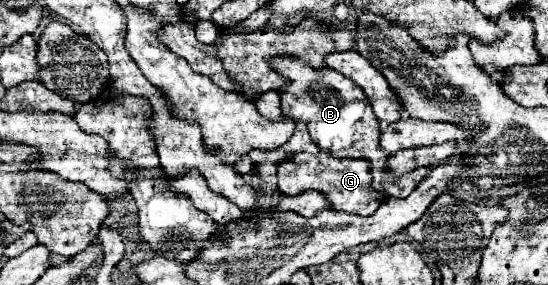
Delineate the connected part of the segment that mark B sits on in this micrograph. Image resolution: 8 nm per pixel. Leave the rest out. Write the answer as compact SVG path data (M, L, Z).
M275 55L269 61L269 65L275 73L287 79L287 85L277 89L281 95L283 115L305 121L311 139L319 145L321 151L327 151L333 157L371 161L373 189L379 191L383 197L407 197L419 185L419 181L423 181L429 175L427 167L419 167L417 171L405 173L401 177L391 177L389 173L385 173L387 153L379 149L379 121L375 119L373 109L367 103L367 97L363 97L363 91L343 73L329 67L315 69L293 55Z

